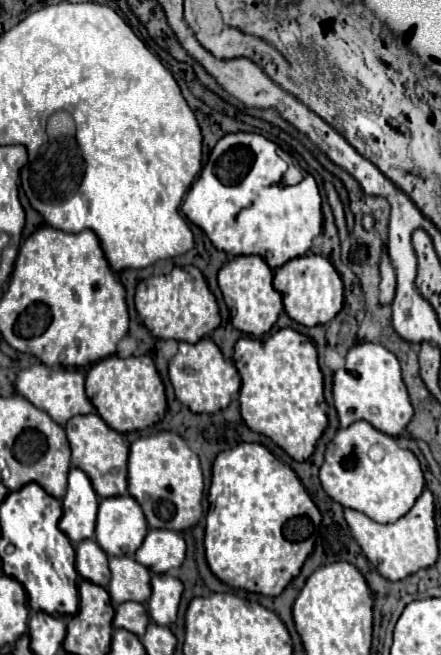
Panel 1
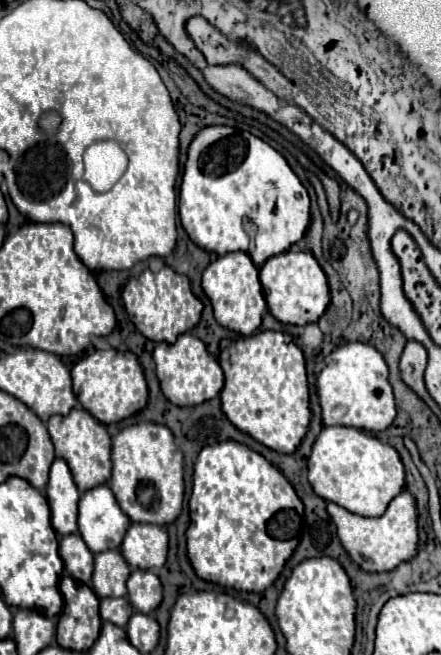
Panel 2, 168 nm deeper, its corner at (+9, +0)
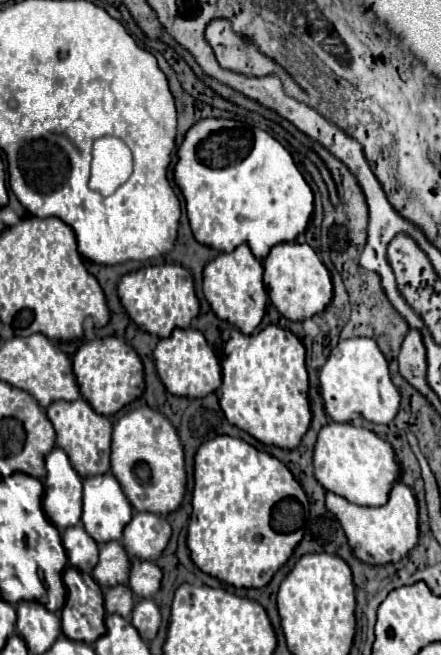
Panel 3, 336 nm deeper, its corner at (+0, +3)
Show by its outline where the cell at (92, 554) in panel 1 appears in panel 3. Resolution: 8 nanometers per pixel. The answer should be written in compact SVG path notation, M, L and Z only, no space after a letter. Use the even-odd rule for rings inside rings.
M82 524L66 528L66 532L62 534L62 546L74 568L80 568L88 574L92 572L92 568L96 566L98 544L84 532Z

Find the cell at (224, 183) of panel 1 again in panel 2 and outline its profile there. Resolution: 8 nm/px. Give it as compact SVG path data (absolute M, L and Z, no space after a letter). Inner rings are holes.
M227 125L203 127L187 151L187 163L179 189L179 217L191 241L201 249L217 255L243 251L251 255L257 267L261 267L267 259L289 251L291 245L305 235L309 227L309 193L291 171L289 163L269 143ZM245 219L257 227L255 237L247 235L243 225Z

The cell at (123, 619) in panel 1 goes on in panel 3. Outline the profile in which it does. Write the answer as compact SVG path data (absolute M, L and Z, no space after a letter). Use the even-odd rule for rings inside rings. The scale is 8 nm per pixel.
M116 584L106 590L104 594L104 606L108 614L120 614L124 618L130 616L134 604L134 594L128 588L128 584Z

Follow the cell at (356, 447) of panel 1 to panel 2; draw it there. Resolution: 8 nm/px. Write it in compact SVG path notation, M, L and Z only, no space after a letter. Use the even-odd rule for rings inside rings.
M323 427L309 457L309 483L325 501L333 501L361 517L381 517L391 499L405 487L405 467L399 453L355 427Z

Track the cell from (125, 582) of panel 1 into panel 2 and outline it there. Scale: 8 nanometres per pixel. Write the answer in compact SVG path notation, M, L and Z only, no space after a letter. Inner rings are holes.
M103 551L95 555L95 571L91 579L93 591L105 597L125 597L127 595L127 579L131 569L119 551Z

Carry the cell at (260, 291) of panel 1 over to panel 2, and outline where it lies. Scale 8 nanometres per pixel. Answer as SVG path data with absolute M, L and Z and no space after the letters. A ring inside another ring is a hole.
M237 251L217 257L203 273L203 291L211 299L217 323L225 329L237 331L241 335L251 335L261 325L261 317L267 309L267 303L259 283L259 269L247 253Z

